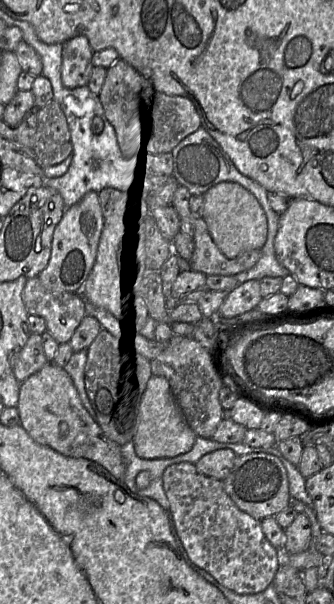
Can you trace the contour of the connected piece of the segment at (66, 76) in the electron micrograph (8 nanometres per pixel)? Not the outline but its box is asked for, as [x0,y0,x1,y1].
[61,36,93,88]

